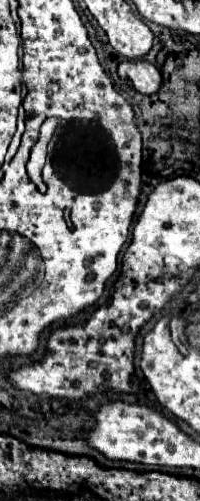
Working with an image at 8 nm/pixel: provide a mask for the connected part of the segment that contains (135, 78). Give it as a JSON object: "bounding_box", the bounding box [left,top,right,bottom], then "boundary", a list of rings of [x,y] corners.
{"bounding_box":[119,61,161,95],"boundary":[[[121,61],[119,63],[119,77],[127,85],[131,85],[135,91],[143,95],[153,95],[161,87],[161,73],[159,69],[149,61]]]}

